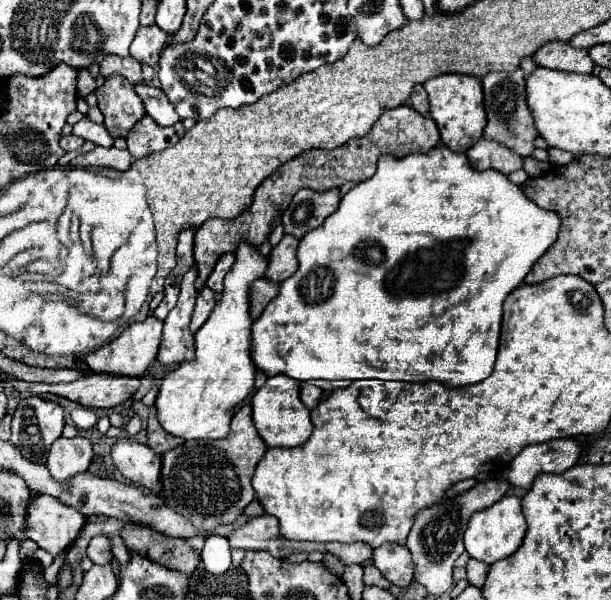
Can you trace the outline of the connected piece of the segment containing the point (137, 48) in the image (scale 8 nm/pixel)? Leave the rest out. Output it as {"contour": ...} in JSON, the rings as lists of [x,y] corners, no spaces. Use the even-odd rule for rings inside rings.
{"contour":[[[139,26],[135,40],[131,44],[131,56],[139,62],[155,66],[159,62],[159,52],[167,42],[167,34],[159,30],[159,26]]]}

